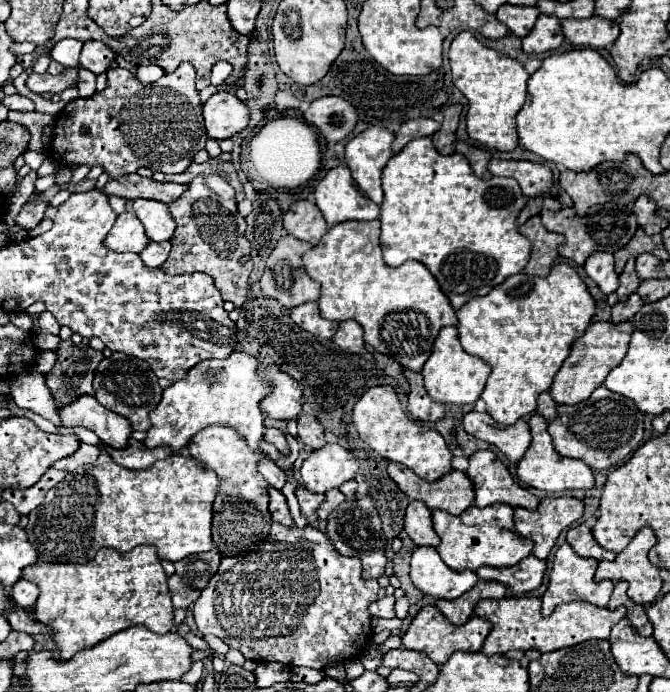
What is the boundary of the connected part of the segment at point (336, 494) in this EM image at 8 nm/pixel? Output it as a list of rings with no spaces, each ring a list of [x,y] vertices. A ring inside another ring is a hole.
[[[332,489],[332,491],[328,491],[326,493],[326,501],[320,505],[320,509],[318,509],[318,517],[322,519],[322,521],[326,521],[326,517],[330,517],[330,513],[342,503],[346,499],[346,495],[340,491],[340,489]]]

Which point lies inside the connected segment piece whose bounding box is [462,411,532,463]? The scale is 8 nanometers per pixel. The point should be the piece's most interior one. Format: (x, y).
(513, 440)

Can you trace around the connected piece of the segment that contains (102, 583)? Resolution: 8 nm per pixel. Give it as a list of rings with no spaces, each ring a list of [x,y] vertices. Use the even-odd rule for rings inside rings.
[[[138,545],[128,553],[100,549],[92,561],[82,565],[34,563],[22,569],[22,577],[40,589],[34,617],[54,631],[52,639],[62,661],[68,661],[78,651],[94,647],[132,625],[146,625],[154,633],[168,633],[174,629],[174,607],[166,585],[168,577],[156,549],[150,545]]]

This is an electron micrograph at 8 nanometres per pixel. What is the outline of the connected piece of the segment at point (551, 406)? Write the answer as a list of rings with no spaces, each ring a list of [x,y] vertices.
[[[544,391],[544,393],[538,395],[538,407],[536,407],[536,411],[542,417],[546,417],[548,421],[552,421],[556,417],[556,401],[550,397],[548,391]]]

